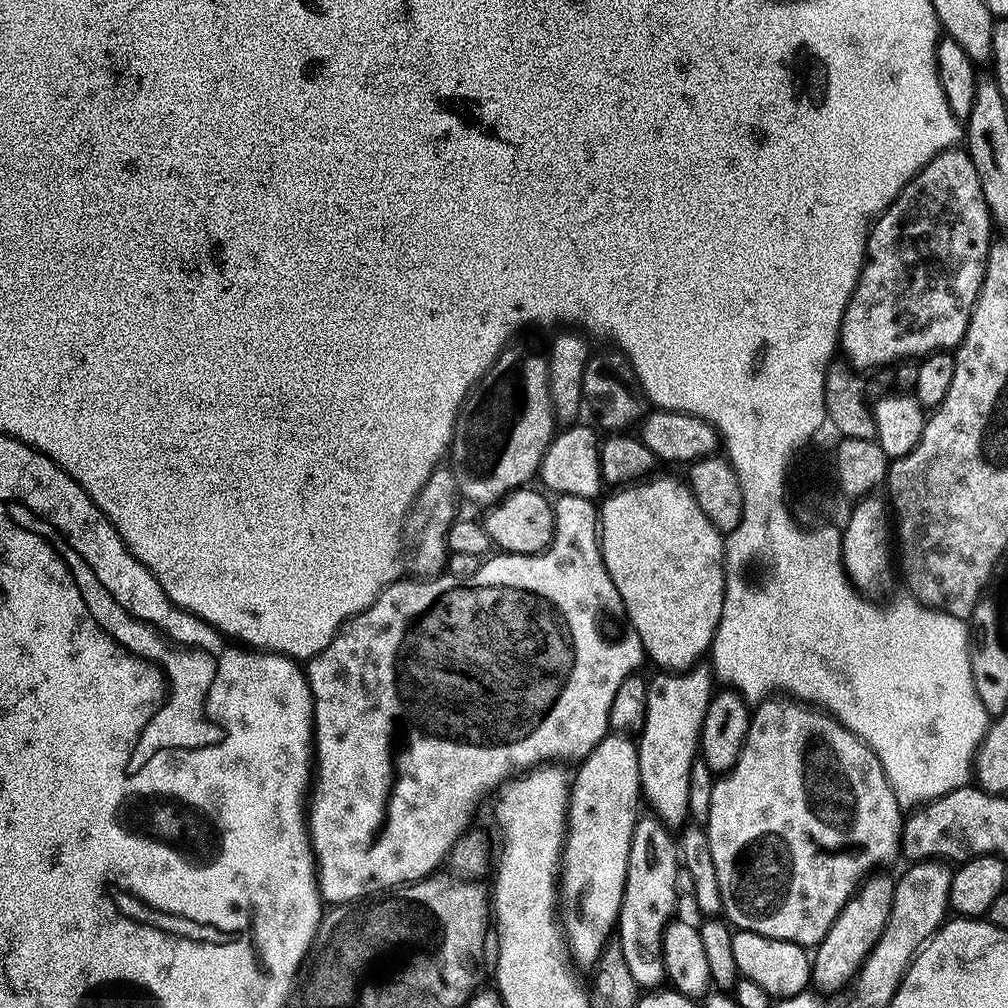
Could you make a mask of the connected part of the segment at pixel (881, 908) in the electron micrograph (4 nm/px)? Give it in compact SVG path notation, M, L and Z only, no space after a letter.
M872 874L861 880L856 893L848 899L846 906L842 906L838 918L834 918L824 941L815 945L814 955L811 957L811 983L817 984L817 989L825 988L820 989L825 993L836 992L844 983L845 987L860 971L860 965L870 954L878 938L882 938L882 930L890 918L892 903L888 900L888 883L892 879L888 874Z

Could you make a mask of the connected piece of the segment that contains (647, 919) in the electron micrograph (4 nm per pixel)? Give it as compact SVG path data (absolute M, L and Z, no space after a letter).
M641 815L634 826L630 846L626 886L622 894L618 921L618 943L634 974L634 982L638 982L644 990L659 989L666 980L664 931L677 915L676 875L681 875L681 872L682 861L678 855L677 837L668 825L657 820L655 816Z

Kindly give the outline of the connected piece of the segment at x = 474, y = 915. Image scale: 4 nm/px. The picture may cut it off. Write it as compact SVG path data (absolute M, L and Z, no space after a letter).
M460 882L457 888L439 888L436 896L432 896L432 908L436 908L436 916L440 916L440 924L444 924L444 956L452 960L452 964L444 968L448 980L444 980L440 996L463 1005L477 991L476 983L484 976L484 939L490 936L490 896L480 882Z

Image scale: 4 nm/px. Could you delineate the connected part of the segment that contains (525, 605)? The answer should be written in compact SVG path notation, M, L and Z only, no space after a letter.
M561 495L557 500L555 532L552 543L544 551L532 555L493 555L485 559L470 578L441 574L431 578L397 579L389 583L365 612L341 624L326 650L307 661L306 675L312 691L314 779L306 808L306 827L316 861L316 883L321 897L329 905L351 904L353 900L363 900L431 877L435 873L432 871L447 861L456 841L469 831L472 811L487 792L495 793L504 781L549 762L579 761L594 750L601 738L609 735L608 715L614 694L618 694L618 686L622 686L628 676L641 671L640 663L645 663L646 653L640 643L634 642L631 631L612 636L608 625L612 616L621 615L622 605L600 555L597 505L580 496Z

